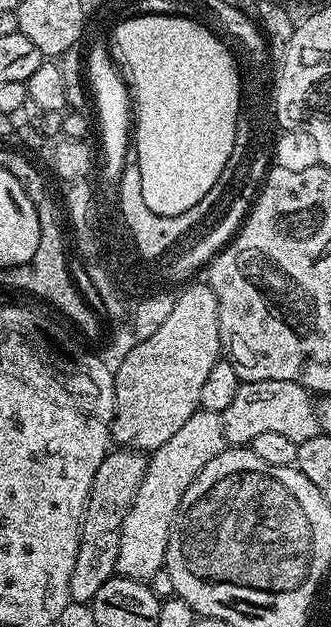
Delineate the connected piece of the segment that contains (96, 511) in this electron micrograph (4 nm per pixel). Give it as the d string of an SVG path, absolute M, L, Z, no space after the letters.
M114 448L107 453L100 468L96 468L82 517L82 531L78 533L80 544L76 564L72 564L71 603L90 603L108 579L115 577L120 552L120 528L124 524L124 516L128 516L128 508L132 508L132 500L136 500L136 492L140 492L147 461L147 455L141 450Z

